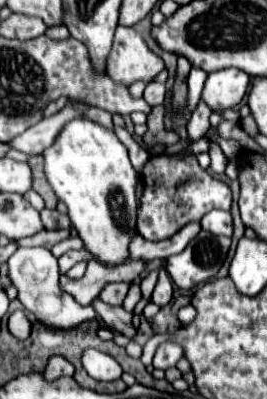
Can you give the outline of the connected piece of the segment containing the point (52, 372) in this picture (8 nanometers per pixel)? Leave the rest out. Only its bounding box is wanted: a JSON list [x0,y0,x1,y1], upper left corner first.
[42,357,74,381]

